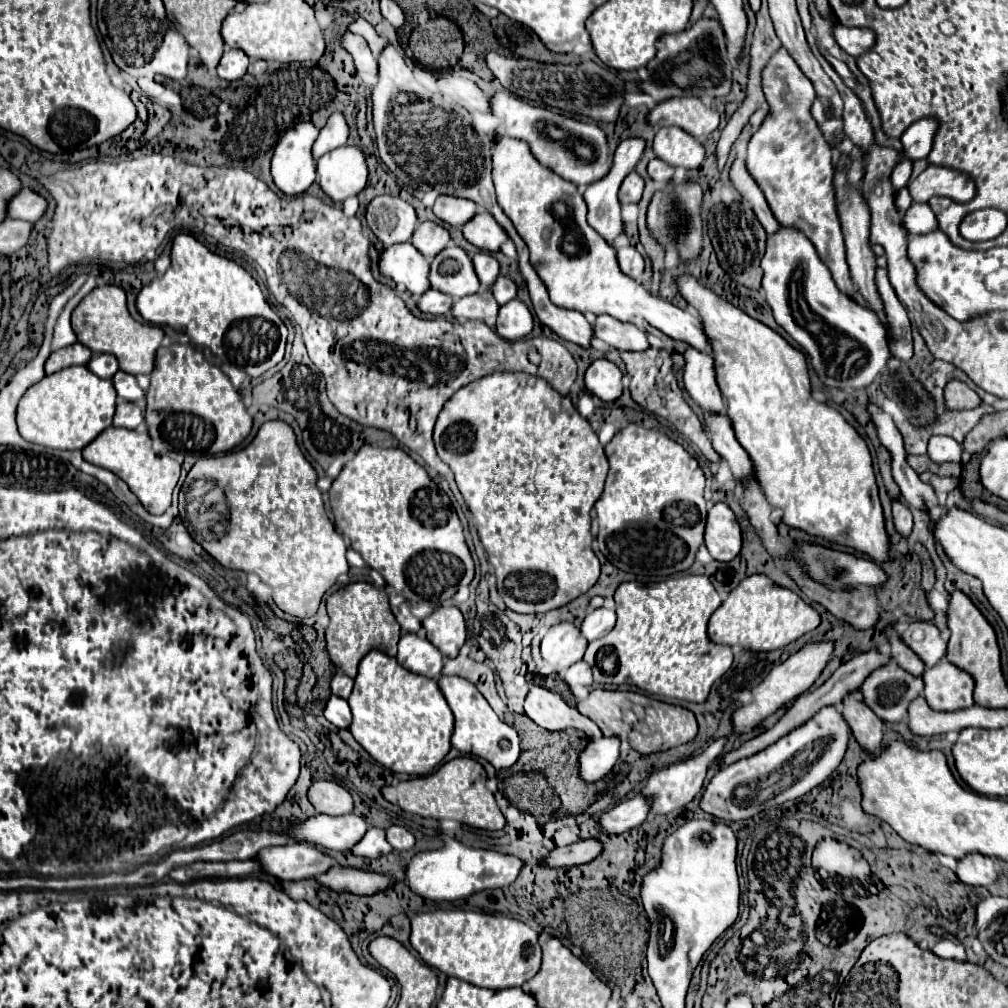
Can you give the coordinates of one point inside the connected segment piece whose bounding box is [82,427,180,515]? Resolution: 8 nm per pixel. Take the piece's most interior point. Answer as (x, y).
(152, 477)

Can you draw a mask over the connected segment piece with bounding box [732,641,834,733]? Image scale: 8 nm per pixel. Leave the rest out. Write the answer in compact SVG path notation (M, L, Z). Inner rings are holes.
M814 641L814 643L806 643L800 651L792 653L784 663L780 663L778 667L774 667L768 677L758 685L754 687L754 701L750 705L742 705L734 711L732 715L732 723L734 723L734 729L738 733L744 733L744 731L750 731L754 729L760 721L764 721L768 715L772 715L776 709L780 709L782 705L790 703L792 699L796 699L798 695L802 695L816 679L818 675L822 673L822 669L826 667L826 663L830 661L832 657L832 651L834 651L834 643L832 641Z

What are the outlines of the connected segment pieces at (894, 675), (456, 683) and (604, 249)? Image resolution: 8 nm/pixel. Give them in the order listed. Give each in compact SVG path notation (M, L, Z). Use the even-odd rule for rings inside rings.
M890 661L888 665L876 669L866 681L864 685L860 687L862 693L864 693L864 701L868 703L868 707L872 711L878 711L878 717L884 719L884 721L890 721L890 723L896 723L896 721L902 721L908 713L908 705L910 701L914 701L920 691L924 689L924 683L922 683L922 677L916 677L904 669L900 669L894 661Z
M442 677L438 683L456 719L452 733L452 747L456 747L462 753L482 757L496 769L512 767L520 755L518 733L494 713L488 701L484 701L484 695L470 681L464 681L462 677Z
M502 137L494 147L492 163L492 179L498 195L498 205L504 209L520 237L526 241L532 267L544 281L554 305L580 313L592 313L596 317L606 313L618 321L632 321L634 317L642 317L668 337L686 341L700 351L704 345L708 345L698 317L660 297L654 297L648 289L620 271L616 249L586 223L586 203L576 185L564 181L540 165L524 141ZM558 201L568 207L564 219L556 219L552 213L552 205Z

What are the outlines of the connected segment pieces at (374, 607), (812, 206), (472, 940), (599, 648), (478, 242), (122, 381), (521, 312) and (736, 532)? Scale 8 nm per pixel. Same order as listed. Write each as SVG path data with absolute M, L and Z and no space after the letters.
M350 583L328 597L328 617L330 625L326 629L328 655L332 663L342 669L348 677L356 677L360 659L372 651L384 651L386 655L396 655L396 645L400 639L400 625L390 611L388 593L384 587L372 583Z
M780 47L762 71L762 89L770 105L770 115L748 143L746 167L760 185L778 223L782 227L800 229L832 271L838 289L844 295L852 295L854 289L846 263L846 247L838 225L838 213L834 209L830 149L810 115L810 105L816 99L814 87L808 77L800 73L790 53Z
M438 909L428 913L418 913L410 919L410 945L418 951L420 959L449 977L456 977L468 981L476 987L486 989L506 989L506 987L520 987L524 981L532 979L540 969L540 945L538 933L530 929L522 921L510 921L504 915L488 915L482 911L462 911L462 909Z
M704 575L671 576L659 583L642 584L638 581L622 583L616 593L616 627L602 639L592 641L586 649L584 661L594 671L594 681L604 685L629 685L655 698L670 697L692 703L704 703L714 681L720 679L732 665L732 649L716 645L706 635L710 615L720 607L722 599L714 585Z
M480 209L472 221L468 221L464 225L464 237L476 245L478 249L482 251L488 251L488 253L494 253L494 251L500 251L502 243L508 239L508 235L504 233L502 227L498 227L498 223L494 221L494 217Z
M118 371L114 377L112 377L112 383L114 383L114 389L118 393L118 397L126 399L126 401L138 401L138 399L144 399L144 391L138 387L136 379L124 371Z
M514 299L500 307L500 315L496 323L496 331L500 337L516 341L526 337L532 331L532 327L534 327L532 313L520 299Z
M716 503L708 511L704 543L716 561L732 561L742 547L742 533L732 509L726 503Z

